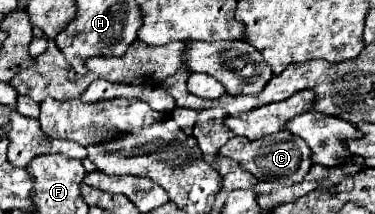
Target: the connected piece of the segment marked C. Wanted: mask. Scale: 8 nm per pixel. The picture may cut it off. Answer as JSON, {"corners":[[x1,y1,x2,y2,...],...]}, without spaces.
{"corners":[[286,130,278,132,274,136,268,136,266,140,256,140,256,142,250,142,242,136,240,138,234,136,224,144,220,154,238,162,244,170,248,170,258,180,278,180,278,182,284,182,284,184,300,182,312,166,308,144,302,138,298,138,298,136,294,136]]}

